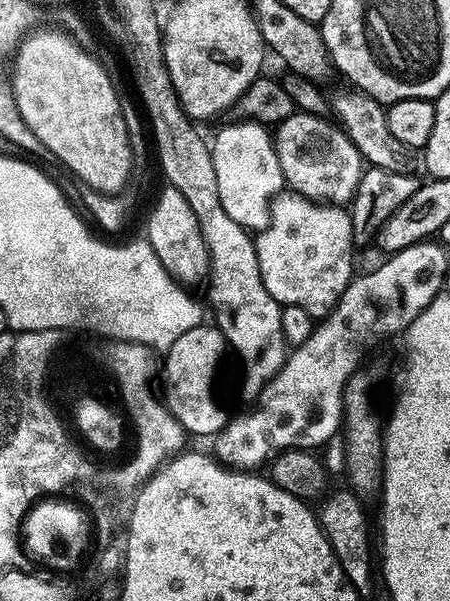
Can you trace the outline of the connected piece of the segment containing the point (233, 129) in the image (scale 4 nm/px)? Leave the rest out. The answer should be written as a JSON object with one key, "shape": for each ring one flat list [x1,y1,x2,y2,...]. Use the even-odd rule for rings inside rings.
{"shape":[[258,123,235,124,239,125,225,126,216,135,215,141,210,142,213,171,217,171,217,191,221,194,221,207,225,207,225,211,233,219,233,223,237,223,242,229,248,231,258,231,264,229,271,221,271,202,284,192,283,172,281,163,277,159,272,134]]}

